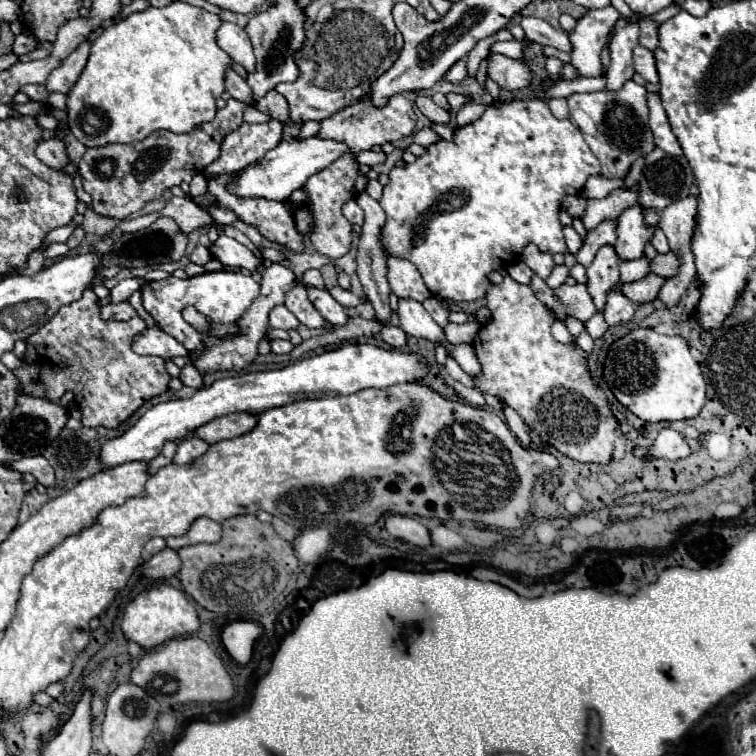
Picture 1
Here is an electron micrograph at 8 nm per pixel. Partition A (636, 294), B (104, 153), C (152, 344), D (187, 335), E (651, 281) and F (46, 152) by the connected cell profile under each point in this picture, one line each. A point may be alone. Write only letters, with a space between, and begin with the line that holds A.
A E
B
C
D
F

